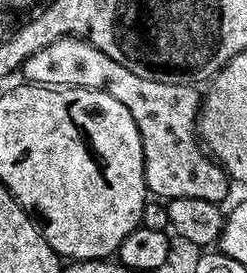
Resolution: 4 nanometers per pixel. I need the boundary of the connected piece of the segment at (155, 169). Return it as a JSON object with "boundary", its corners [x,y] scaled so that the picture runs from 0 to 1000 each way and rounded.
{"boundary":[[[271,128],[219,150],[219,165],[186,165],[186,179],[154,179],[138,209],[97,227],[89,275],[154,319],[328,319],[445,341],[462,370],[494,370],[494,385],[526,399],[526,429],[543,429],[543,458],[559,458],[583,564],[583,659],[619,718],[664,736],[802,722],[802,736],[903,747],[931,659],[810,520],[802,440],[818,348],[781,308],[559,282],[559,267],[526,267],[510,238],[478,238],[462,209],[429,209],[413,179],[308,128]]]}

